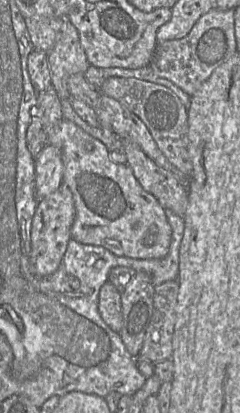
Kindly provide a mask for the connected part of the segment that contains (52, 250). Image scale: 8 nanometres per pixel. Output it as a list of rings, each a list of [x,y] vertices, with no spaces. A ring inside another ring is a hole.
[[[62,183],[53,193],[39,200],[31,227],[30,265],[38,277],[47,277],[57,271],[71,239],[71,228],[76,216],[74,199],[69,187]]]

